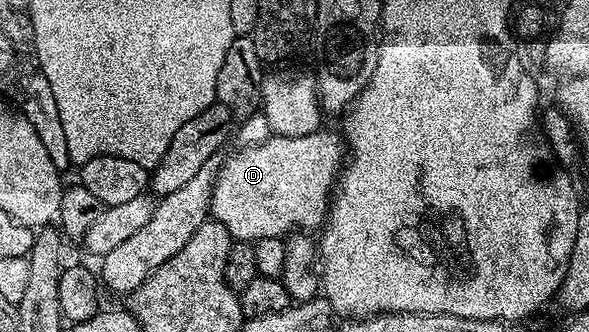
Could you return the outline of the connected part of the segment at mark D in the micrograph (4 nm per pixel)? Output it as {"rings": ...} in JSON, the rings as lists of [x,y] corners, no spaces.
{"rings":[[[317,131],[310,135],[302,135],[301,137],[278,137],[270,135],[262,143],[257,145],[246,145],[237,148],[237,153],[233,157],[228,157],[217,168],[216,182],[212,188],[212,208],[210,210],[211,220],[222,223],[222,227],[226,227],[226,231],[230,231],[230,235],[237,241],[253,242],[258,239],[266,239],[267,237],[284,237],[293,231],[312,231],[308,229],[319,230],[323,226],[327,215],[330,198],[334,192],[334,186],[338,180],[338,174],[342,169],[342,162],[346,157],[346,149],[342,144],[342,137],[339,132],[324,133],[325,131]]]}

